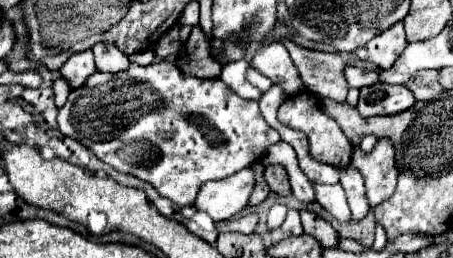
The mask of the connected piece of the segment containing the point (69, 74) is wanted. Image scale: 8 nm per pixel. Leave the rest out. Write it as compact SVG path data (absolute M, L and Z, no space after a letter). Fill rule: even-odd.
M83 50L73 54L63 66L61 66L61 76L71 84L71 88L77 88L85 82L89 74L95 72L95 62L93 62L93 52Z

